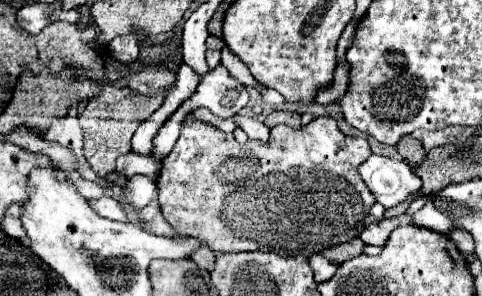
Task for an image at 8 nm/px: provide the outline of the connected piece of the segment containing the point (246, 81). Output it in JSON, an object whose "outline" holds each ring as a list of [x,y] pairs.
{"outline":[[[228,47],[222,49],[222,65],[228,69],[230,77],[234,77],[236,81],[240,81],[242,85],[250,85],[250,87],[258,87],[258,85],[260,85],[258,81],[254,81],[254,79],[250,77],[246,65],[244,65],[234,53],[230,53]]]}

